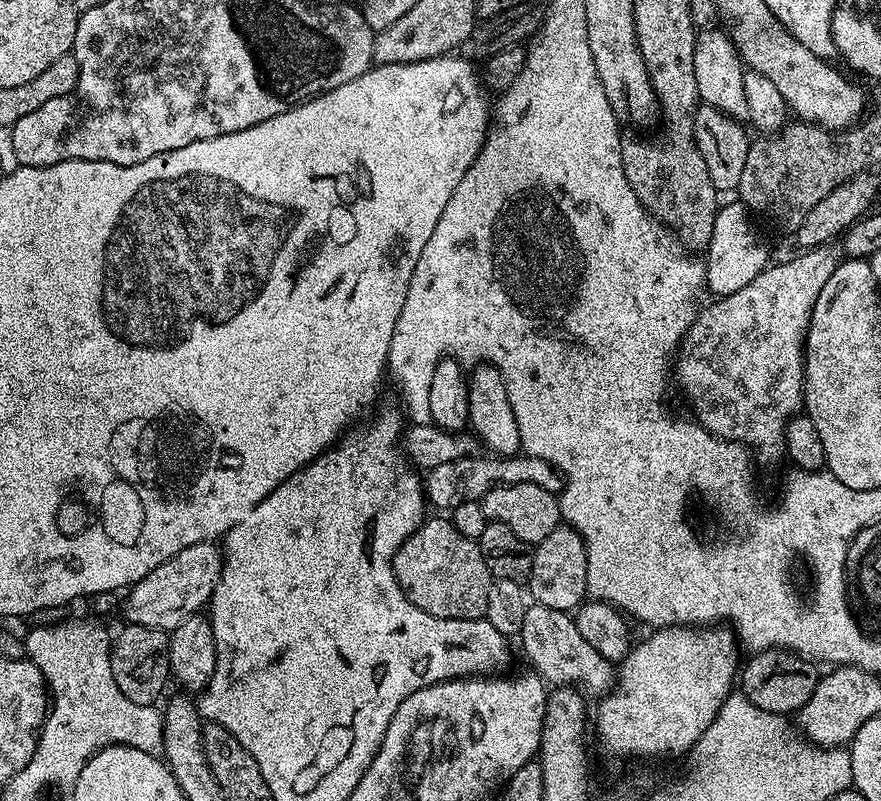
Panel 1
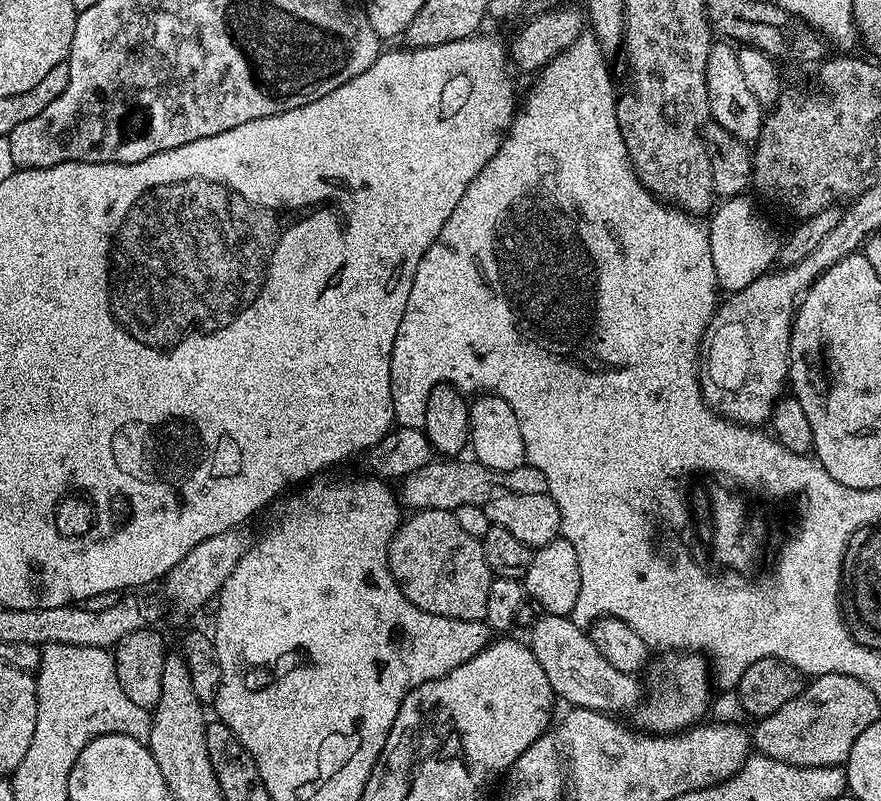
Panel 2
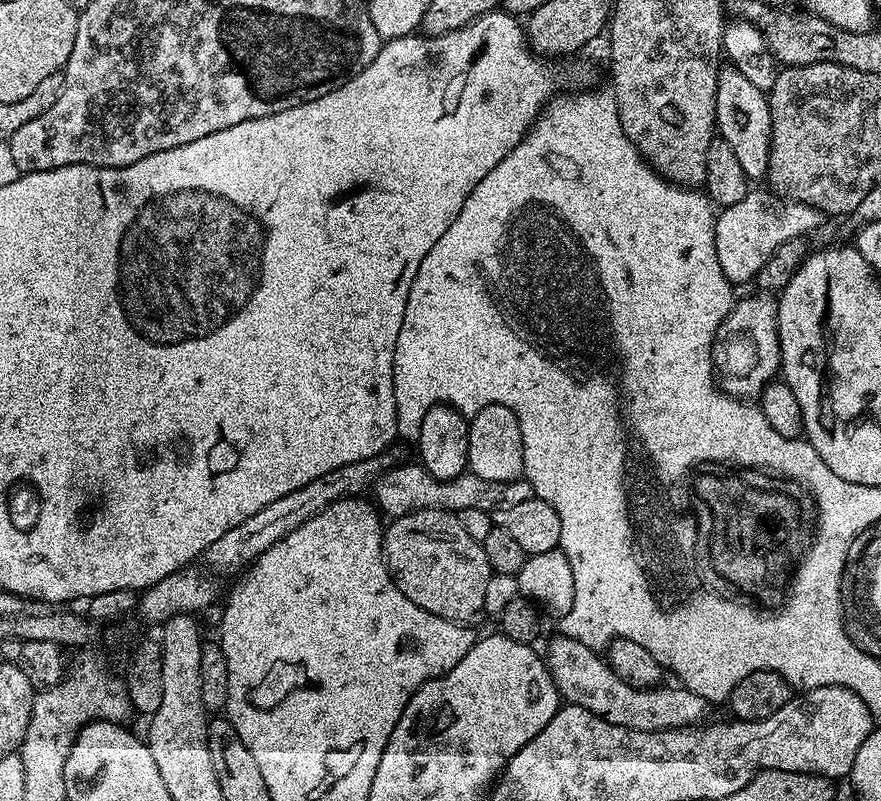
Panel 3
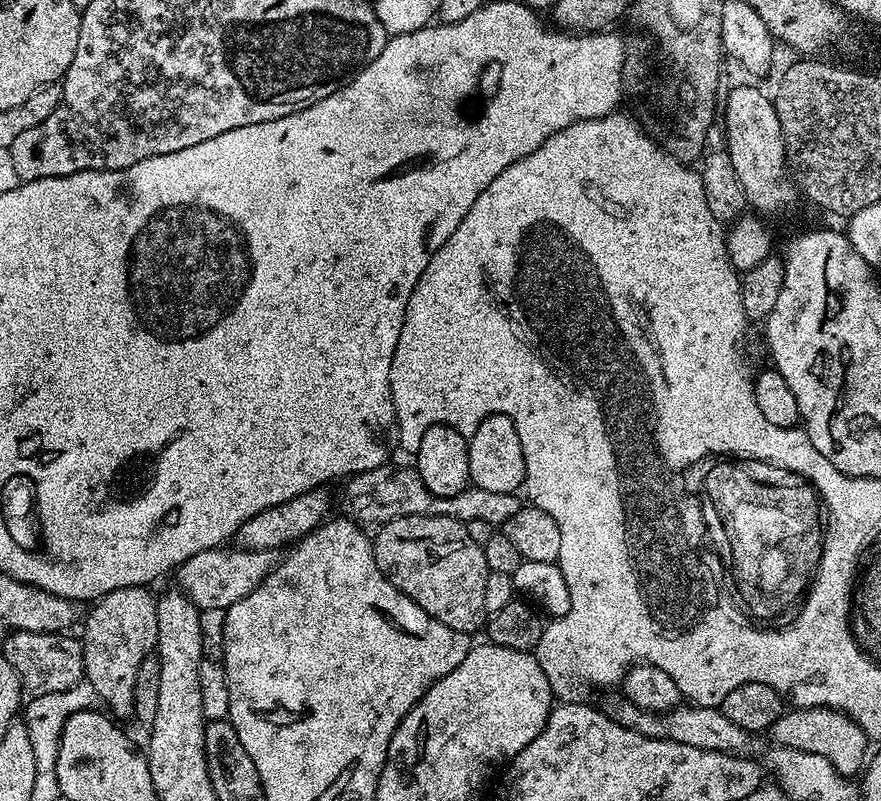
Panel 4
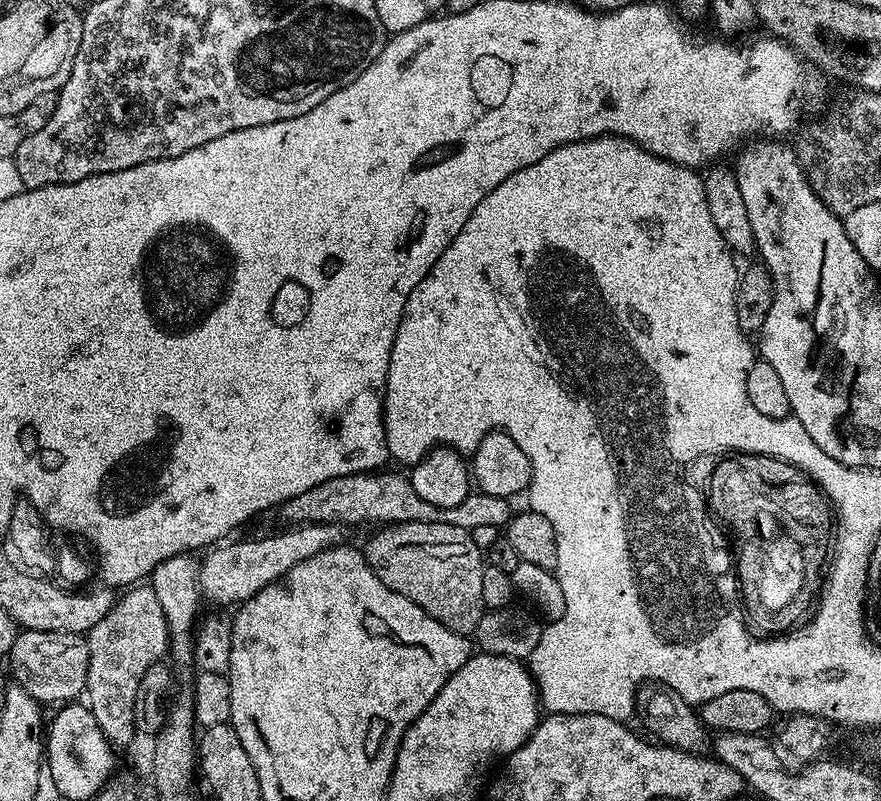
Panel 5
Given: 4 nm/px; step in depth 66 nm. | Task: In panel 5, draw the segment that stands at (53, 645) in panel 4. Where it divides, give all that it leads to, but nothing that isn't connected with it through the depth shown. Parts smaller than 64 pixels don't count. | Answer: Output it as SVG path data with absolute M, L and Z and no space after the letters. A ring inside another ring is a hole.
M20 630L12 651L6 657L12 663L15 683L22 685L41 706L63 706L75 701L86 689L88 677L88 641L81 634L58 634L42 630Z

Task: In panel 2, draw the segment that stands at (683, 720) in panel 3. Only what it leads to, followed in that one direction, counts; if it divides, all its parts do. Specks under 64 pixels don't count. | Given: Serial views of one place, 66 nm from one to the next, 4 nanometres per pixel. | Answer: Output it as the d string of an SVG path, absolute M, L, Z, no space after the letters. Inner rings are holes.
M550 614L541 617L537 617L529 629L531 632L528 645L538 659L538 664L545 671L553 695L559 699L561 697L571 707L592 709L611 716L628 709L631 711L641 703L644 686L637 681L639 679L631 673L615 670L614 666L603 657L602 652L594 646L591 635L585 629L578 627L571 617Z

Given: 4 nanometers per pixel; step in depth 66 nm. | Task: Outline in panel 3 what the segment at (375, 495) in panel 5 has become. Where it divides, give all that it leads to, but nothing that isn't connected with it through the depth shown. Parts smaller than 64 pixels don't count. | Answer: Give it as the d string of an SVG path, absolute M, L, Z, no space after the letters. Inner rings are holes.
M419 462L399 464L389 468L374 484L375 507L388 518L405 516L427 508L446 510L457 514L462 510L486 510L495 513L497 508L518 506L518 502L526 502L533 499L534 496L530 482L523 478L512 480L508 484L495 484L494 482L486 482L486 478L478 478L466 470L453 480L439 480L430 475L424 469L424 465Z

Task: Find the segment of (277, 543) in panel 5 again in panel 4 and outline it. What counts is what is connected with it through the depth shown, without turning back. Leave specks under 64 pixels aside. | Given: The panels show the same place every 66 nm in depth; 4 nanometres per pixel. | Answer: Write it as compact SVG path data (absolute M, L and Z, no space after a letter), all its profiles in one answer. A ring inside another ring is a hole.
M221 546L202 550L202 554L194 554L194 558L186 558L174 573L179 591L190 598L200 611L209 609L228 609L234 606L250 590L254 590L260 585L269 574L276 569L277 564L282 559L279 551L270 549L250 550L249 548L238 548L235 546Z

